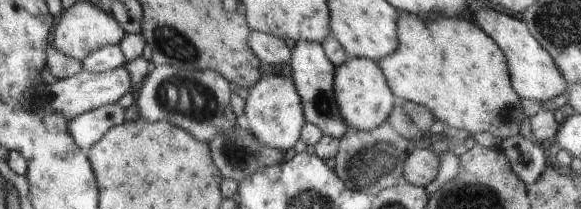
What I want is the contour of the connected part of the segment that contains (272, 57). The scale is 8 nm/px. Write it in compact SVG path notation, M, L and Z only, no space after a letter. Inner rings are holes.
M250 31L248 46L261 63L280 65L289 64L292 50L287 47L283 39L259 31Z

